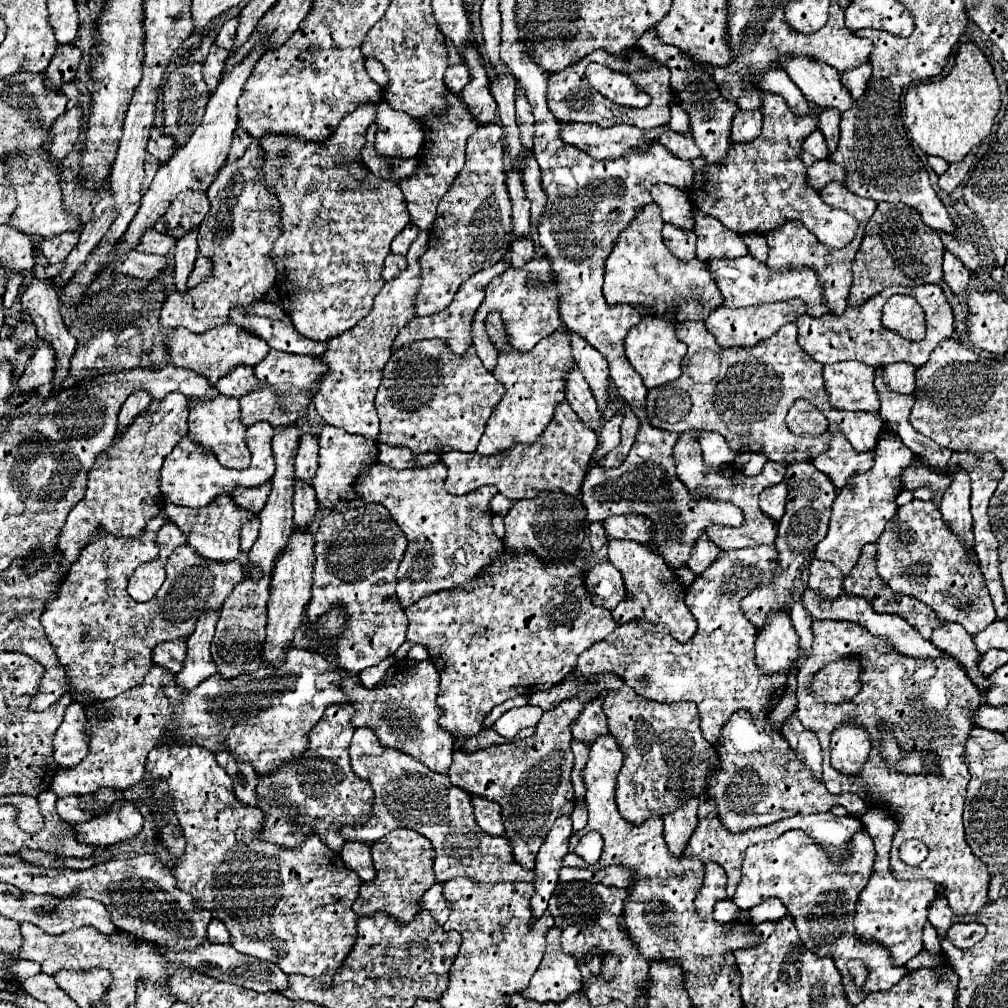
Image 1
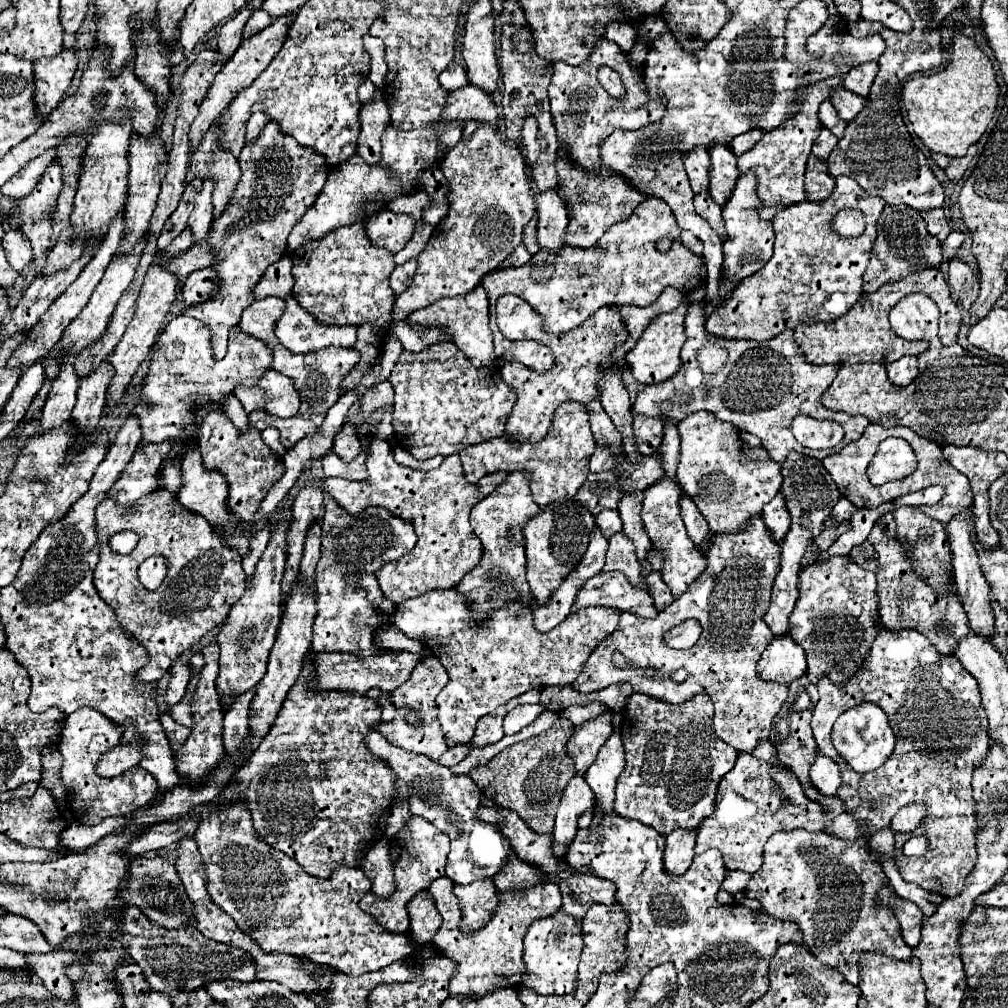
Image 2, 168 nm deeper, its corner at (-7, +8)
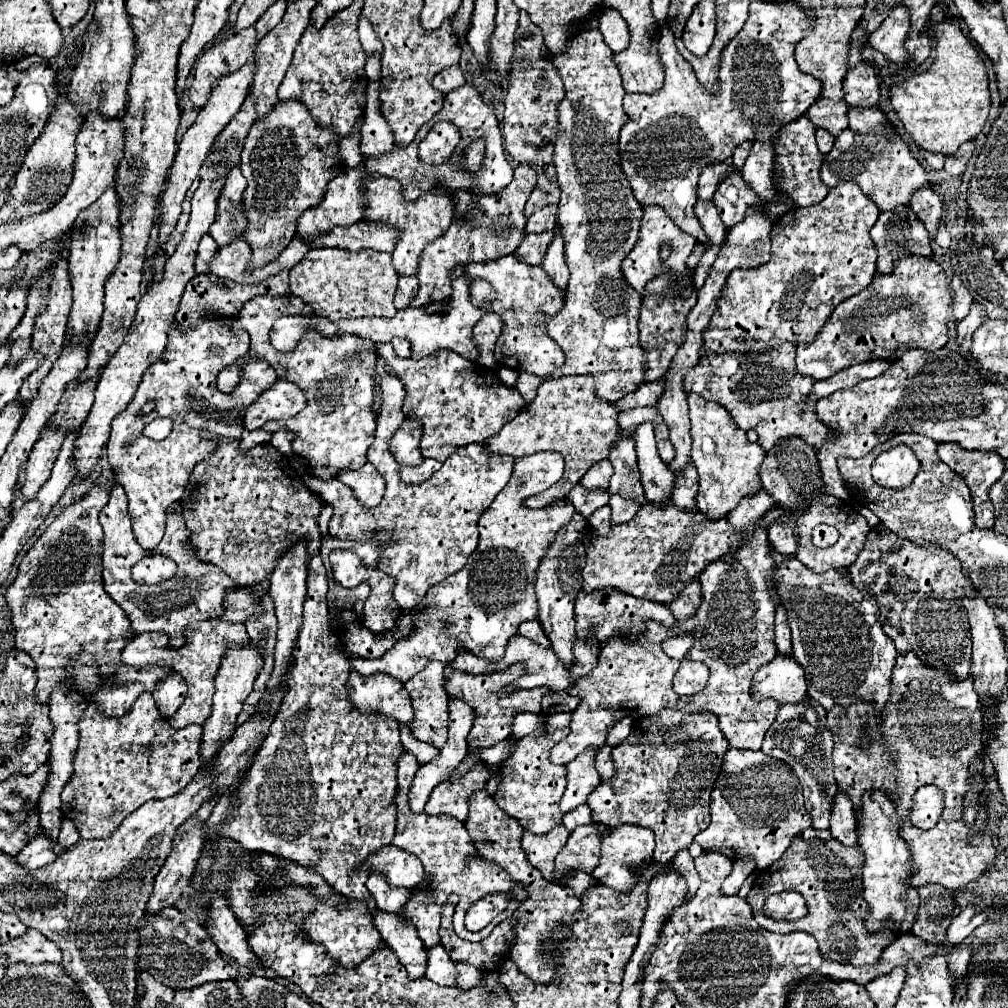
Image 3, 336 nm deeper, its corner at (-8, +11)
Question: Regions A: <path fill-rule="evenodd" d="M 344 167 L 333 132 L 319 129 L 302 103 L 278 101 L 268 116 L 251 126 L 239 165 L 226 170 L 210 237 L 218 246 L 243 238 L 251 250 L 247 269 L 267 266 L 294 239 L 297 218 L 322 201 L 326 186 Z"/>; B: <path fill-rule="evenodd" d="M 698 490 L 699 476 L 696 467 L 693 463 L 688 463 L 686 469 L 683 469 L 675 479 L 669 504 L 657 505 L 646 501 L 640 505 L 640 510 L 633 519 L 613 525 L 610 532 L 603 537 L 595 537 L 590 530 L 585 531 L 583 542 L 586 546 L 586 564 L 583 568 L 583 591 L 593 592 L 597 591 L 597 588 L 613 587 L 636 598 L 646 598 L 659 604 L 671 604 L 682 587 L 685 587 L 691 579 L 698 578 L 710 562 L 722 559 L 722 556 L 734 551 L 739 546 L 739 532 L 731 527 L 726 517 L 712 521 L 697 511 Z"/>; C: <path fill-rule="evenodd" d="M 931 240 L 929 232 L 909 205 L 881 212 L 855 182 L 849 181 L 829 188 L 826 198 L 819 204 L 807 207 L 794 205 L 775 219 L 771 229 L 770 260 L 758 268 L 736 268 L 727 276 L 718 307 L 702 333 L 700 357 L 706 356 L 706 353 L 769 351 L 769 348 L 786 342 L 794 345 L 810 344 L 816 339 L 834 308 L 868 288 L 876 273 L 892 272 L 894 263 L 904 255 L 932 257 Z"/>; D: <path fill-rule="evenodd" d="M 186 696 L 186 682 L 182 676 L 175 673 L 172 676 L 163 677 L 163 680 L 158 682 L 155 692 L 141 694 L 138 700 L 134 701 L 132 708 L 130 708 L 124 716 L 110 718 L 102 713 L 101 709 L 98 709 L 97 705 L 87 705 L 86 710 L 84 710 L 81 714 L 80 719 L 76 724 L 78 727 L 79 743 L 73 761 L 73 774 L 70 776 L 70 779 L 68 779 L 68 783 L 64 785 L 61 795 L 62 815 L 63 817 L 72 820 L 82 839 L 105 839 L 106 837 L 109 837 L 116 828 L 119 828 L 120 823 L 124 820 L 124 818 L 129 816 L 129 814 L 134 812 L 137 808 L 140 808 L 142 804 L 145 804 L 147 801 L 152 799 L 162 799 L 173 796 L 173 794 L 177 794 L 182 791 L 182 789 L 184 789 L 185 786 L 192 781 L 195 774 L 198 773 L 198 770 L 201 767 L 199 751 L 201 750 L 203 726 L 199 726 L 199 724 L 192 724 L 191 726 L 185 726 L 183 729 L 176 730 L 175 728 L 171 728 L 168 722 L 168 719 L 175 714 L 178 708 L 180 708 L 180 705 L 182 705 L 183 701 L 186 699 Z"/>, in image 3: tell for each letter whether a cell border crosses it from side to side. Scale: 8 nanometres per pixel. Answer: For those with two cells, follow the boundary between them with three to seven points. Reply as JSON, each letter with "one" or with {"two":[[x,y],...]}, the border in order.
{"A":{"two":[[239,165],[239,169],[246,180],[241,199],[247,222],[242,233],[243,237]]},"B":{"two":[[670,502],[678,508],[696,510]]},"C":{"two":[[881,212],[869,229],[871,241],[877,251],[875,261],[875,270],[877,272]]},"D":{"two":[[152,693],[151,695],[157,710],[167,719]]}}

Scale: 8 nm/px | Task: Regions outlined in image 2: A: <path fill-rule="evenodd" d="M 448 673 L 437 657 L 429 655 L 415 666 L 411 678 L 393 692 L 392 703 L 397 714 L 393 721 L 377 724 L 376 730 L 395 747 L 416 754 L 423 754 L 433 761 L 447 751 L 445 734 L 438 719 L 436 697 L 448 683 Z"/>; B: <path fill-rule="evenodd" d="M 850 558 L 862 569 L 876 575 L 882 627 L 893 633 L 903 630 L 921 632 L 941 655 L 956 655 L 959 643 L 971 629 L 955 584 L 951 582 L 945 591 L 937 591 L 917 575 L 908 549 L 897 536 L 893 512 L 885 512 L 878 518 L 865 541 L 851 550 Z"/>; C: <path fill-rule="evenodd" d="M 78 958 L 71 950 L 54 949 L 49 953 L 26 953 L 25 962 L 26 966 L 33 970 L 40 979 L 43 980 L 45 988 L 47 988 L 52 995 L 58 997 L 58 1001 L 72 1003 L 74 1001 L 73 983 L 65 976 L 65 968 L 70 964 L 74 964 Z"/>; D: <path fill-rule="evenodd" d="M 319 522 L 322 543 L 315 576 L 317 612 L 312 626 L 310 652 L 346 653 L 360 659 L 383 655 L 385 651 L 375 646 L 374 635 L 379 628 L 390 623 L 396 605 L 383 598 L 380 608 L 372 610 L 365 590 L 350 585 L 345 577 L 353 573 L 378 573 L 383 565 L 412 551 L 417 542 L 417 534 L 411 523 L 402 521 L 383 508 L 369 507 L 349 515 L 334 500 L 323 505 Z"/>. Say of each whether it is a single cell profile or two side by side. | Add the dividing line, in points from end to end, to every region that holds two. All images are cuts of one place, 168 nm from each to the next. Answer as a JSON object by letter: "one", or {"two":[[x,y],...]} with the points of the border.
{"A":"one","B":"one","C":"one","D":"one"}

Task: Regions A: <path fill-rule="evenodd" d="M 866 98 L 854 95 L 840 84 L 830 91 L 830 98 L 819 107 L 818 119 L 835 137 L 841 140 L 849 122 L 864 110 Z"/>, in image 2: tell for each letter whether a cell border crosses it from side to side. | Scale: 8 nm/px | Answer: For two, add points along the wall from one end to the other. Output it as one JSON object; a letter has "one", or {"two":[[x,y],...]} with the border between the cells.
{"A":{"two":[[830,98],[837,114],[847,123]]}}

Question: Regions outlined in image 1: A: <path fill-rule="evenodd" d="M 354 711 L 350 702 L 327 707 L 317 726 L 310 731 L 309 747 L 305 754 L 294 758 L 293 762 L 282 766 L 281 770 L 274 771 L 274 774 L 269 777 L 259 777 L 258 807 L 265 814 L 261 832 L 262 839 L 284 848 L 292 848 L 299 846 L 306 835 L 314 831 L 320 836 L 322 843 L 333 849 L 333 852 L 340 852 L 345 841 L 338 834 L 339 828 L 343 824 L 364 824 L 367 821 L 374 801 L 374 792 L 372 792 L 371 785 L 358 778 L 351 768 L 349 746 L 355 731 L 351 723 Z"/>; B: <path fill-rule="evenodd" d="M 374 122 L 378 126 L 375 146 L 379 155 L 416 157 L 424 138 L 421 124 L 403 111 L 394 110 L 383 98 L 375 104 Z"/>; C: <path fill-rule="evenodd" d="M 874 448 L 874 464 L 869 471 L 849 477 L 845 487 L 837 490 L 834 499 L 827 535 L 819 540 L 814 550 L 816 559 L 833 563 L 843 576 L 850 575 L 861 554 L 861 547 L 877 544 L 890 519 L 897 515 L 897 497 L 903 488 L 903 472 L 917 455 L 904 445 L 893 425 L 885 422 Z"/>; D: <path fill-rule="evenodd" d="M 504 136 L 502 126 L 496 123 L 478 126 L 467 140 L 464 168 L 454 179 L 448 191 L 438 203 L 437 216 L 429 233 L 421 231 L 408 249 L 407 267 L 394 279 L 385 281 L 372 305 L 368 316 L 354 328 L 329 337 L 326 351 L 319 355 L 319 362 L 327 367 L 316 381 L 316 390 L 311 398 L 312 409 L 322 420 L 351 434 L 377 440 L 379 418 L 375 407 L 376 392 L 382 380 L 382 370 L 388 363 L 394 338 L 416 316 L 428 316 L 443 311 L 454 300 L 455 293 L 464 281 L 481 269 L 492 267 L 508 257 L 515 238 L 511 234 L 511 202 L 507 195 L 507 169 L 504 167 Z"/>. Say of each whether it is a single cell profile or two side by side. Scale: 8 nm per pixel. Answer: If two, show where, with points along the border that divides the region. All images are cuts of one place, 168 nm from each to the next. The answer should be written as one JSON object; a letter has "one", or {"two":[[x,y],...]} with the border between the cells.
{"A":"one","B":"one","C":"one","D":{"two":[[429,233],[426,249],[418,261],[422,280],[415,296],[415,313],[417,315]]}}

